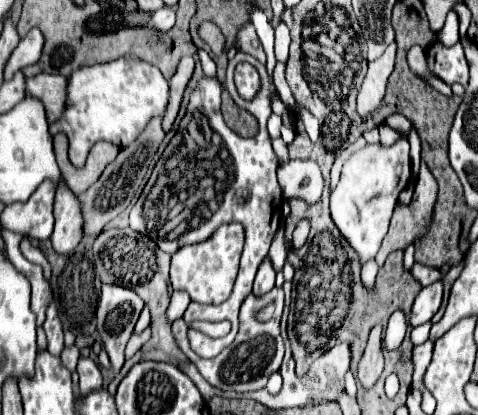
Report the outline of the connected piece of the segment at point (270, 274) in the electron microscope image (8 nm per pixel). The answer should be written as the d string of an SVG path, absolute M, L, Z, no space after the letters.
M266 256L264 258L264 262L260 264L260 268L258 268L258 274L256 274L256 280L254 280L254 294L266 294L266 292L270 292L272 288L274 288L274 280L276 280L276 272L274 272L274 268L272 268L272 262L270 262L270 258Z

